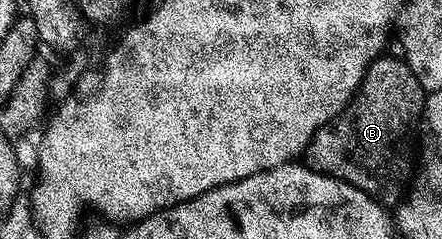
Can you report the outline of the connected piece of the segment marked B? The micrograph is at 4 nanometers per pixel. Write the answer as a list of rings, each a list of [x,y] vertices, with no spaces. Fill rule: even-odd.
[[[384,55],[367,68],[367,74],[351,102],[331,124],[315,133],[314,139],[308,143],[305,150],[307,168],[365,191],[384,207],[398,206],[412,184],[411,136],[415,133],[415,124],[420,124],[425,100],[425,91],[421,83],[417,83],[417,75],[413,75],[406,61],[395,57]]]

